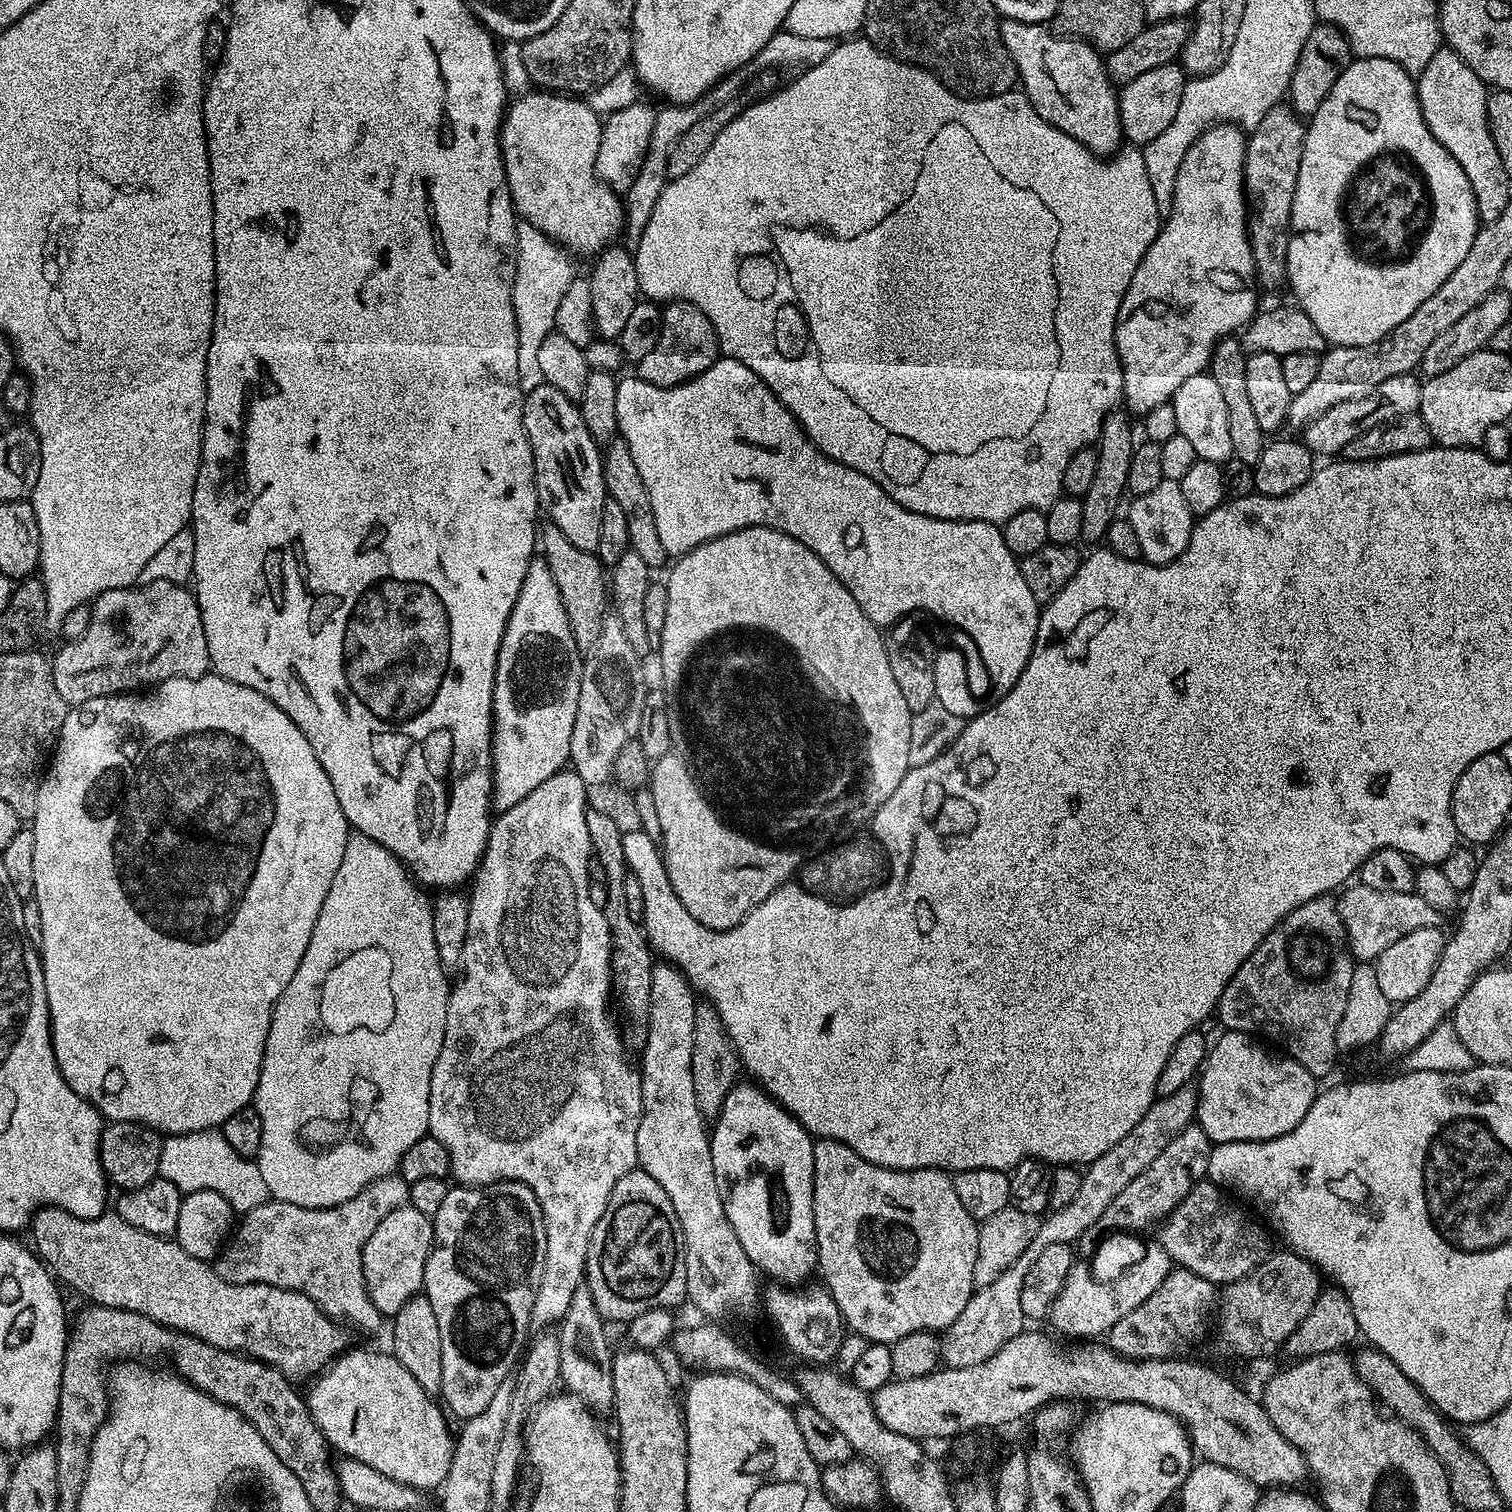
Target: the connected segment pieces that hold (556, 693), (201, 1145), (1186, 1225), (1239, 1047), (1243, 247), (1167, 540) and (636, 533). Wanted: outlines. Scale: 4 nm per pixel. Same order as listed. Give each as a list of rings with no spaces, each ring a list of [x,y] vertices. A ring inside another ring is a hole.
[[[543,558],[533,559],[532,564],[526,570],[526,578],[522,582],[522,590],[518,594],[518,602],[514,602],[514,610],[506,622],[506,630],[502,642],[498,646],[498,662],[494,674],[494,702],[492,703],[492,807],[497,813],[510,810],[530,790],[542,786],[546,778],[554,778],[556,772],[561,771],[569,763],[570,734],[574,734],[574,718],[578,714],[578,690],[580,689],[580,675],[584,669],[582,653],[574,642],[574,634],[570,634],[570,622],[566,618],[566,610],[562,606],[562,598],[558,594],[558,582],[550,574],[548,564]]]
[[[186,1130],[177,1136],[168,1136],[162,1146],[159,1179],[174,1182],[181,1194],[214,1190],[214,1194],[222,1194],[222,1198],[230,1202],[236,1214],[254,1210],[254,1206],[262,1206],[270,1198],[255,1159],[238,1154],[220,1130]]]
[[[1201,1182],[1194,1185],[1188,1197],[1159,1225],[1158,1237],[1160,1247],[1166,1250],[1173,1265],[1190,1270],[1217,1286],[1227,1286],[1253,1275],[1270,1255],[1265,1225],[1259,1219],[1251,1220],[1223,1194],[1219,1184]]]
[[[1227,1030],[1219,1033],[1221,1036],[1214,1040],[1209,1047],[1208,1057],[1204,1059],[1204,1066],[1200,1069],[1198,1077],[1198,1099],[1196,1101],[1195,1119],[1198,1121],[1200,1128],[1206,1133],[1208,1139],[1213,1144],[1225,1144],[1226,1142],[1254,1142],[1255,1140],[1269,1140],[1270,1138],[1278,1138],[1282,1134],[1290,1134],[1290,1130],[1294,1130],[1294,1126],[1298,1126],[1298,1122],[1302,1122],[1302,1118],[1306,1118],[1306,1110],[1310,1110],[1310,1106],[1315,1102],[1318,1095],[1317,1077],[1311,1076],[1297,1060],[1292,1059],[1287,1054],[1281,1054],[1279,1051],[1267,1052],[1263,1048],[1265,1045],[1259,1039],[1253,1038],[1246,1032],[1230,1032]]]
[[[1214,124],[1186,150],[1174,182],[1172,210],[1163,217],[1160,232],[1138,262],[1130,286],[1126,286],[1114,338],[1122,366],[1122,404],[1129,413],[1137,412],[1137,417],[1144,417],[1154,406],[1169,403],[1186,378],[1194,378],[1211,365],[1217,339],[1239,333],[1258,311],[1256,263],[1248,238],[1249,210],[1244,195],[1245,147],[1245,129]]]
[[[1164,479],[1158,482],[1157,488],[1150,490],[1150,494],[1132,496],[1127,508],[1126,519],[1130,526],[1134,526],[1138,542],[1142,546],[1142,557],[1147,563],[1169,564],[1184,553],[1190,542],[1194,517],[1190,506],[1186,506],[1186,497],[1182,494],[1178,480]]]
[[[615,438],[607,442],[602,452],[604,462],[604,491],[623,509],[627,521],[629,549],[646,561],[646,566],[659,570],[670,557],[666,546],[658,539],[658,526],[654,523],[654,510],[650,506],[650,494],[646,494],[646,486],[642,482],[642,474],[638,474],[638,466],[630,455],[630,446],[622,439]]]

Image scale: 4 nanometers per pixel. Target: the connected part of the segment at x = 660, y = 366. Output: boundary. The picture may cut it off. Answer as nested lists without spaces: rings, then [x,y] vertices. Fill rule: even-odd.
[[[674,300],[663,305],[658,342],[654,342],[654,350],[650,350],[650,354],[635,365],[634,372],[641,380],[654,386],[673,388],[702,374],[702,370],[709,368],[721,355],[720,343],[716,341],[716,331],[710,318],[706,318],[698,306],[685,300]]]

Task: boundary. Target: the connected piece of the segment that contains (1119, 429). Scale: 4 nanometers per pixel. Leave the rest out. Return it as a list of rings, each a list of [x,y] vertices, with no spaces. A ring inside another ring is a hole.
[[[1113,410],[1104,417],[1100,427],[1100,438],[1098,447],[1095,449],[1098,458],[1098,466],[1094,470],[1094,479],[1090,481],[1090,490],[1082,498],[1082,534],[1080,540],[1096,546],[1101,543],[1110,530],[1110,522],[1118,518],[1116,512],[1126,500],[1126,489],[1128,487],[1128,475],[1130,474],[1130,458],[1134,447],[1132,440],[1132,424],[1129,413],[1124,410]],[[1125,496],[1125,500],[1124,500]]]

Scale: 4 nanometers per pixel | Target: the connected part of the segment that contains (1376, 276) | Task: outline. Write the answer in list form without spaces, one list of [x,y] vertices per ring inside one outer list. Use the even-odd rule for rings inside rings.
[[[1361,56],[1353,59],[1352,63],[1338,74],[1338,82],[1330,86],[1322,106],[1307,121],[1304,133],[1304,149],[1302,150],[1302,162],[1298,166],[1298,186],[1294,190],[1294,206],[1290,214],[1290,231],[1288,234],[1288,253],[1286,254],[1286,266],[1288,267],[1287,287],[1292,287],[1296,295],[1295,303],[1318,326],[1318,334],[1324,336],[1325,341],[1332,346],[1366,346],[1378,342],[1384,336],[1388,336],[1466,258],[1470,246],[1474,246],[1474,238],[1482,221],[1476,203],[1474,202],[1474,190],[1470,190],[1470,178],[1466,178],[1466,170],[1454,162],[1450,150],[1430,134],[1430,126],[1426,126],[1424,115],[1420,109],[1420,99],[1416,93],[1416,80],[1413,73],[1407,72],[1398,62],[1390,62],[1390,58],[1366,58]]]

